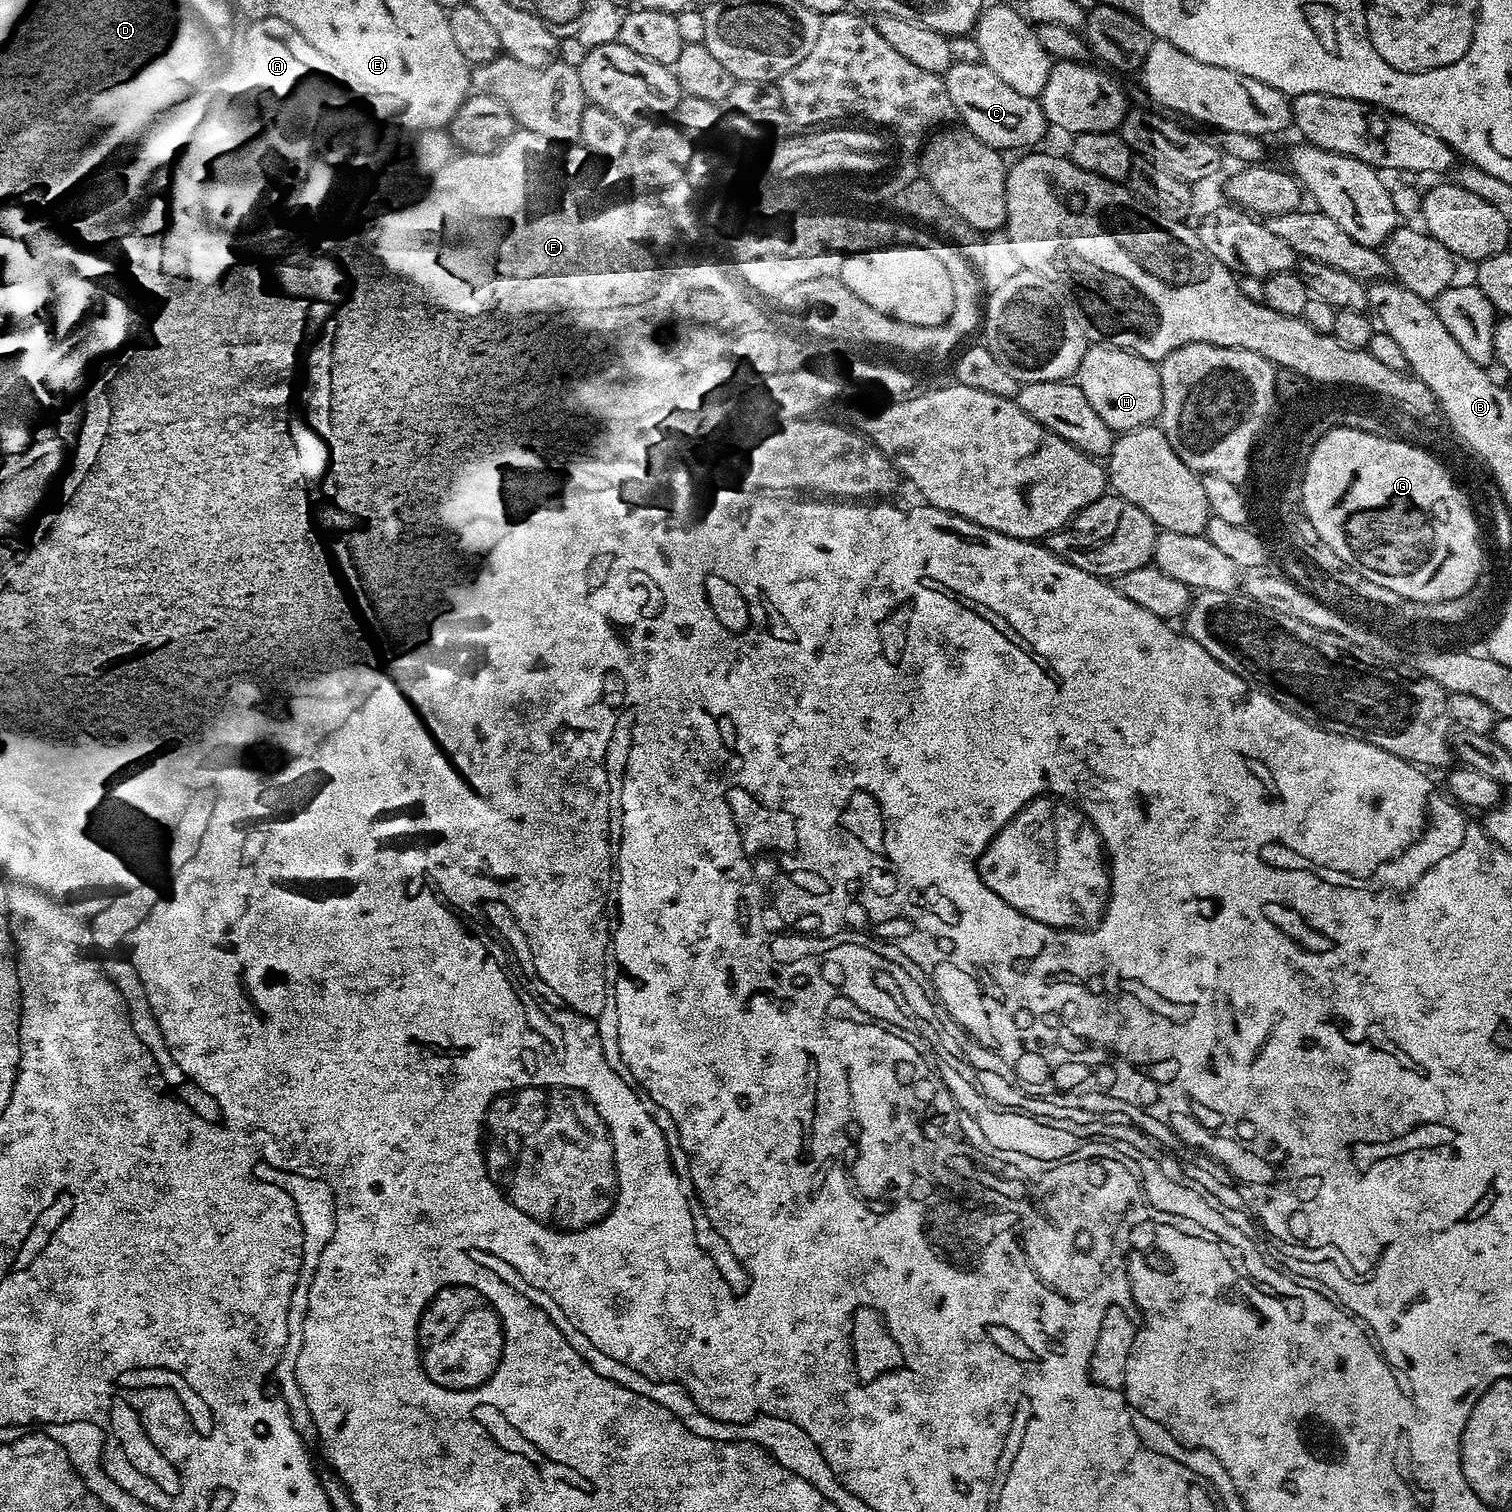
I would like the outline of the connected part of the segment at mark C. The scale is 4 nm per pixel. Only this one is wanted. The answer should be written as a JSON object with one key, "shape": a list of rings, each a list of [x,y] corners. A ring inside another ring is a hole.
{"shape":[[[970,62],[953,63],[943,77],[946,94],[950,94],[950,102],[954,102],[959,123],[964,123],[961,125],[967,131],[977,136],[984,144],[989,144],[991,148],[997,150],[1005,150],[1004,148],[1032,150],[1039,145],[1036,143],[1043,138],[1044,131],[1049,131],[1050,125],[1044,116],[1039,99],[1026,94],[1018,94],[1018,90],[1006,86],[1006,82],[1002,82],[1002,78],[998,78],[998,74],[994,74],[994,70],[990,70],[990,66],[986,66],[983,62],[978,64],[971,64]]]}

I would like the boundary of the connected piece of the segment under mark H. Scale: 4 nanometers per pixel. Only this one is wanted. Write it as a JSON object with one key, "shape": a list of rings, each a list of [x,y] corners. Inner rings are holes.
{"shape":[[[1107,344],[1088,346],[1084,349],[1084,357],[1080,363],[1078,383],[1082,394],[1086,394],[1086,402],[1094,406],[1094,414],[1110,426],[1113,433],[1129,432],[1135,428],[1146,428],[1155,425],[1160,419],[1162,410],[1162,378],[1159,367],[1153,361],[1142,358],[1133,352],[1121,348],[1109,348]]]}

